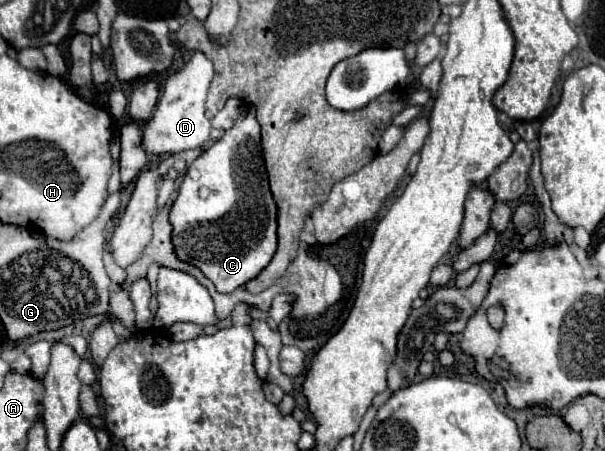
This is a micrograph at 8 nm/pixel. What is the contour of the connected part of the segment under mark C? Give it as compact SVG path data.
M248 107L248 109L236 119L234 127L228 129L222 139L214 141L212 147L208 147L208 149L188 167L188 171L186 171L186 175L184 175L184 181L182 181L182 185L180 185L180 189L178 189L178 197L176 197L176 201L172 203L172 209L170 209L170 225L172 225L172 245L174 245L176 257L178 257L180 261L184 261L184 263L192 263L194 267L198 267L198 269L214 283L214 287L216 287L218 293L232 293L234 289L244 287L250 279L254 279L254 277L272 261L272 257L274 257L274 253L276 253L276 245L278 245L278 241L276 241L276 203L274 203L272 193L270 193L270 187L268 187L268 177L266 177L264 159L262 159L262 147L260 147L260 125L258 125L258 121L256 121L256 115L254 115L254 109L252 109L252 107Z

